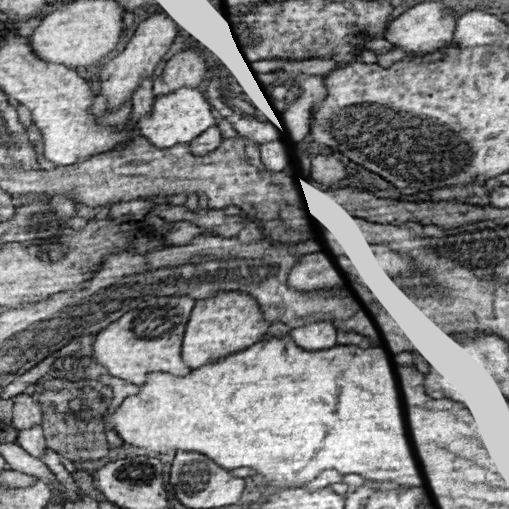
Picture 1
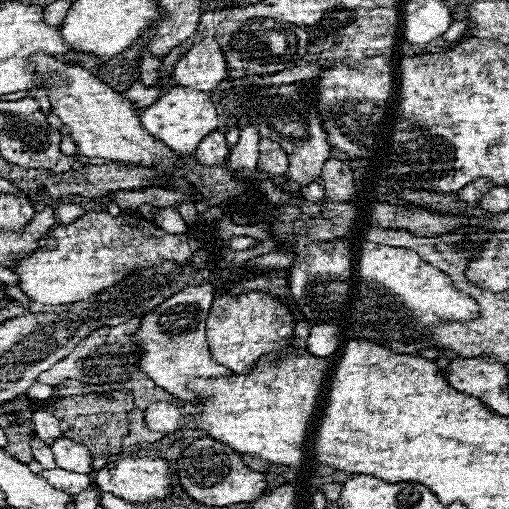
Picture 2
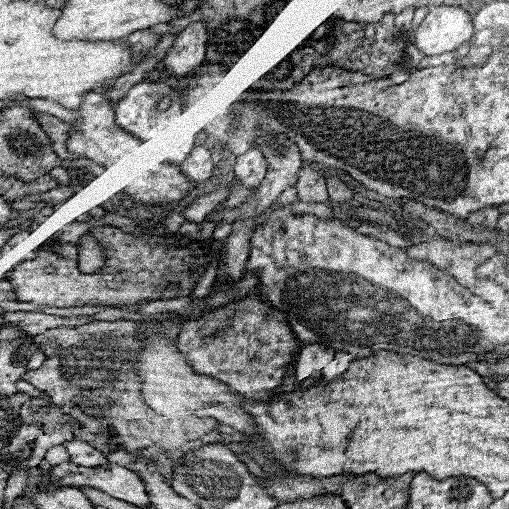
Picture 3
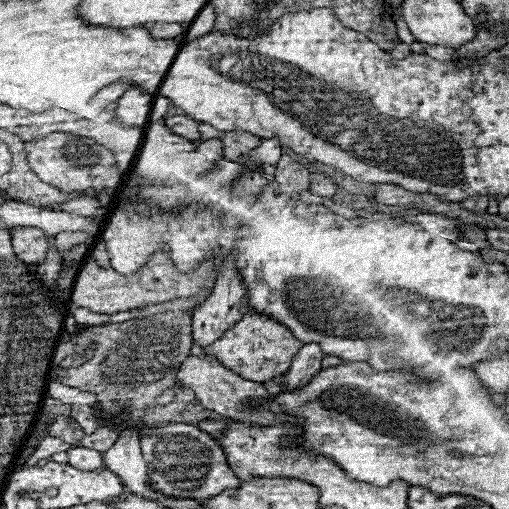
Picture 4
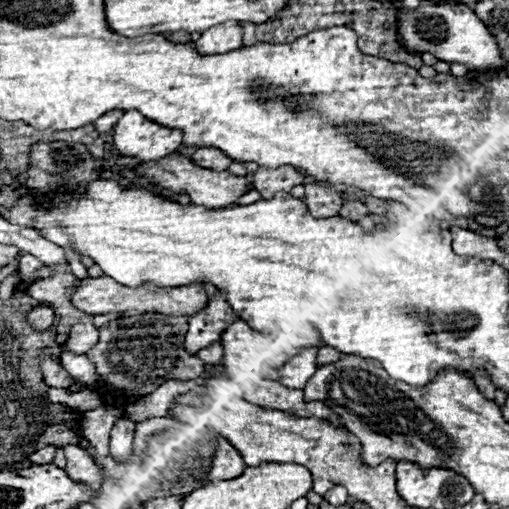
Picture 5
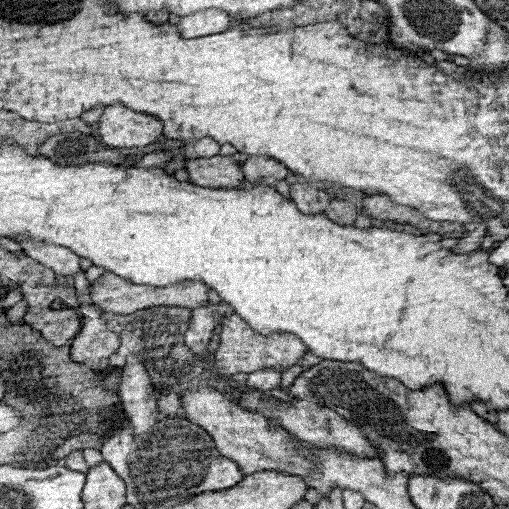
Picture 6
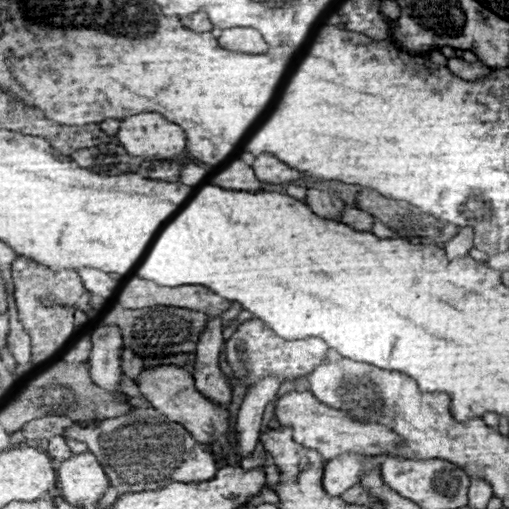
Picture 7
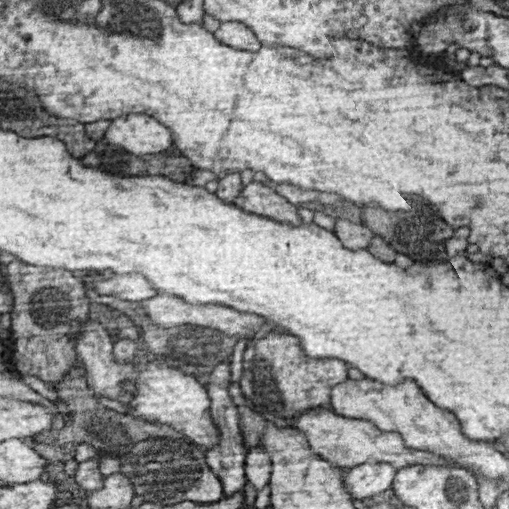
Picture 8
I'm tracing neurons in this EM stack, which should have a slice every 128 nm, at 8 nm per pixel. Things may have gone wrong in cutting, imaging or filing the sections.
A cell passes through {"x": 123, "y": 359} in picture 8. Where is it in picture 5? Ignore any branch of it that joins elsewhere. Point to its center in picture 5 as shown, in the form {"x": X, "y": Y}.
{"x": 121, "y": 446}

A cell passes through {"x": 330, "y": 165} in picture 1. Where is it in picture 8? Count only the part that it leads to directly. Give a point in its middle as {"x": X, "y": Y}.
{"x": 381, "y": 251}

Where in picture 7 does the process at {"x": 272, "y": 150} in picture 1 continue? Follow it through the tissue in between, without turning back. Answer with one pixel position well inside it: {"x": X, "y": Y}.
{"x": 267, "y": 169}

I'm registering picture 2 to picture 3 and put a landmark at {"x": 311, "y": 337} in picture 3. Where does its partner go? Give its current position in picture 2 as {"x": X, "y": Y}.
{"x": 318, "y": 327}

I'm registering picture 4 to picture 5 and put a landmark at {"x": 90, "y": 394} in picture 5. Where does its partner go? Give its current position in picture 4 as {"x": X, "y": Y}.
{"x": 102, "y": 395}

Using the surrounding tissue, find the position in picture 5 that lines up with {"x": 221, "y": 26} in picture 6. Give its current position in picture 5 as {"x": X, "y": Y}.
{"x": 243, "y": 38}

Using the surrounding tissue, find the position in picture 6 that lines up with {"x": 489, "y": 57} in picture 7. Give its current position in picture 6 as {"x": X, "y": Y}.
{"x": 489, "y": 64}

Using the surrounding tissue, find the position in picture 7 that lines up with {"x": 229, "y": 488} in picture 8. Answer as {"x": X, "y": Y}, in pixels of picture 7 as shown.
{"x": 216, "y": 472}

